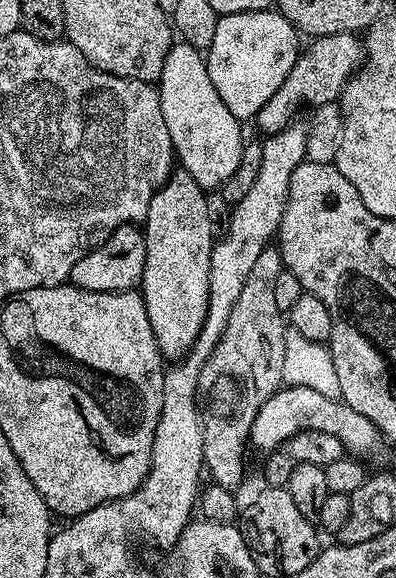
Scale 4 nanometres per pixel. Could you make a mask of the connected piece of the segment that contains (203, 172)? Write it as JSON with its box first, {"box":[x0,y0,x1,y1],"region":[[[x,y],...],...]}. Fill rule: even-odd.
{"box":[157,41,245,191],"region":[[[176,41],[164,59],[157,89],[163,120],[180,167],[205,191],[220,189],[239,166],[245,138],[241,134],[241,122],[234,118],[211,83],[204,53],[185,41]]]}

